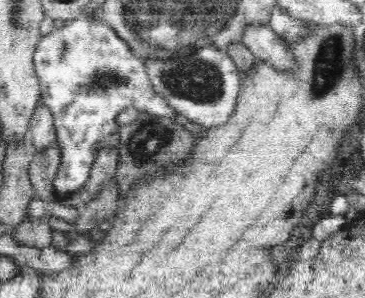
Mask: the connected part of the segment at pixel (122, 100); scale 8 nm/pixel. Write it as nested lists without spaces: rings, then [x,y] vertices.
[[[79,16],[66,21],[64,26],[41,37],[34,53],[34,69],[40,80],[39,101],[52,113],[56,143],[60,148],[60,166],[54,178],[55,193],[60,197],[79,193],[80,188],[88,182],[93,163],[97,158],[95,146],[112,133],[119,130],[117,116],[125,108],[136,108],[143,113],[151,113],[160,117],[170,118],[193,134],[201,130],[199,125],[178,116],[169,108],[165,99],[157,96],[145,72],[145,60],[135,55],[123,38],[108,25],[105,19],[86,18]]]

